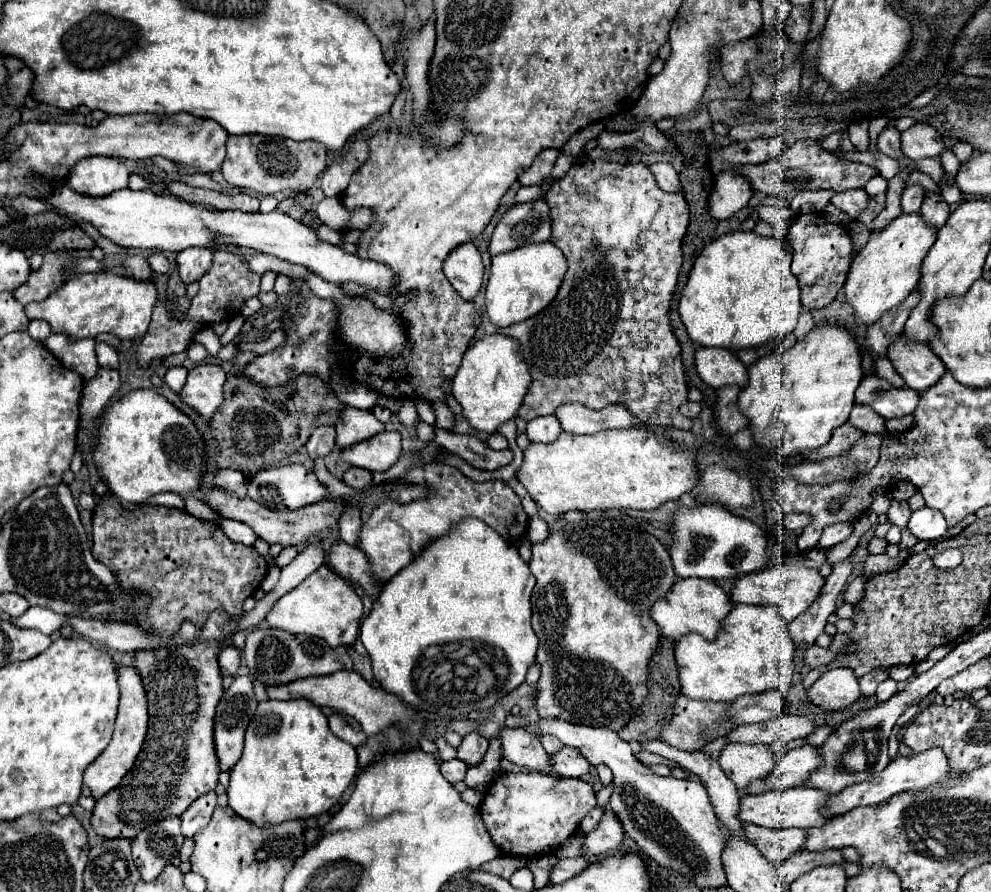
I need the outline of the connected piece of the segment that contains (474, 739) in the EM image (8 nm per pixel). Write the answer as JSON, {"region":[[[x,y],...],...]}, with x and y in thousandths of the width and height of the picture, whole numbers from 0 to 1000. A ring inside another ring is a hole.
{"region":[[[475,821],[467,827],[465,836],[461,839],[461,850],[467,852],[469,857],[481,857],[487,852],[491,839],[493,839],[493,830],[481,821]]]}

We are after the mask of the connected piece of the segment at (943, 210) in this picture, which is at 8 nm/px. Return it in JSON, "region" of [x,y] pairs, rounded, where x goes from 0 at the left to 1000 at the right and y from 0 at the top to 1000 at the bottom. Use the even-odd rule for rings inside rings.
{"region":[[[935,220],[931,224],[931,231],[929,231],[929,244],[933,247],[935,253],[948,258],[956,249],[956,244],[958,244],[956,226],[948,224],[946,220]]]}

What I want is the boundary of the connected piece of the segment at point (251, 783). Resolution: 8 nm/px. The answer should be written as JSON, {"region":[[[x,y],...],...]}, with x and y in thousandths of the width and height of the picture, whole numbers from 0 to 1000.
{"region":[[[269,785],[259,791],[245,848],[233,863],[231,904],[259,926],[322,915],[342,899],[360,863],[359,839],[332,818],[322,791],[310,785]]]}

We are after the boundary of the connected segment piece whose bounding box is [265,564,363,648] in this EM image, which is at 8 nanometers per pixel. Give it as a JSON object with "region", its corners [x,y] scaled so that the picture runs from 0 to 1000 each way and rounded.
{"region":[[[326,632],[300,659],[284,668],[269,686],[267,695],[273,704],[286,704],[288,709],[294,711],[320,713],[326,715],[334,726],[338,726],[358,720],[364,691],[366,691],[366,677],[360,664],[344,646],[340,646]]]}

